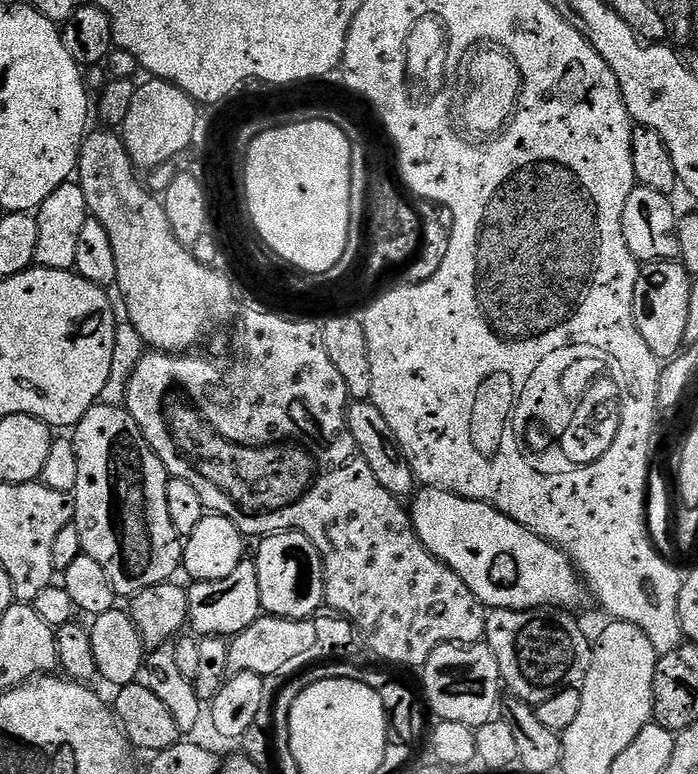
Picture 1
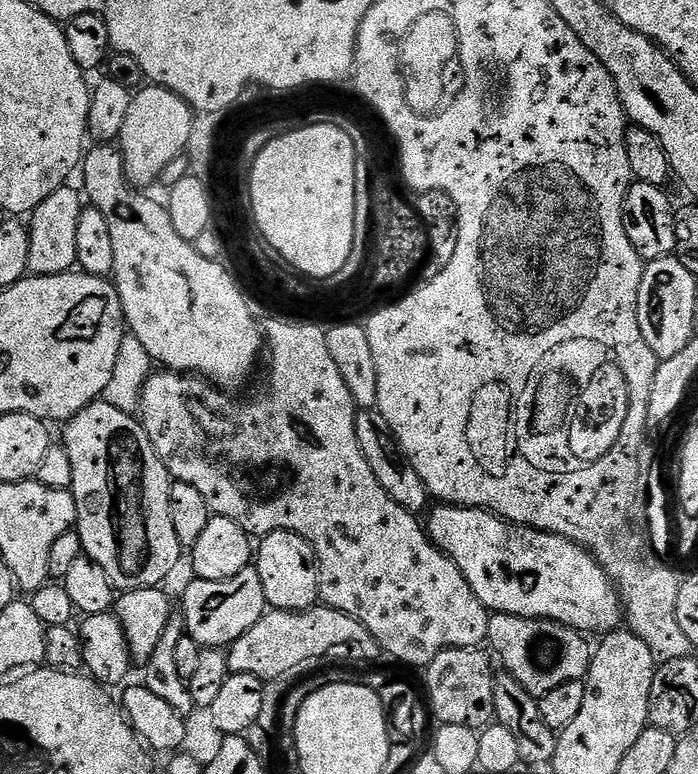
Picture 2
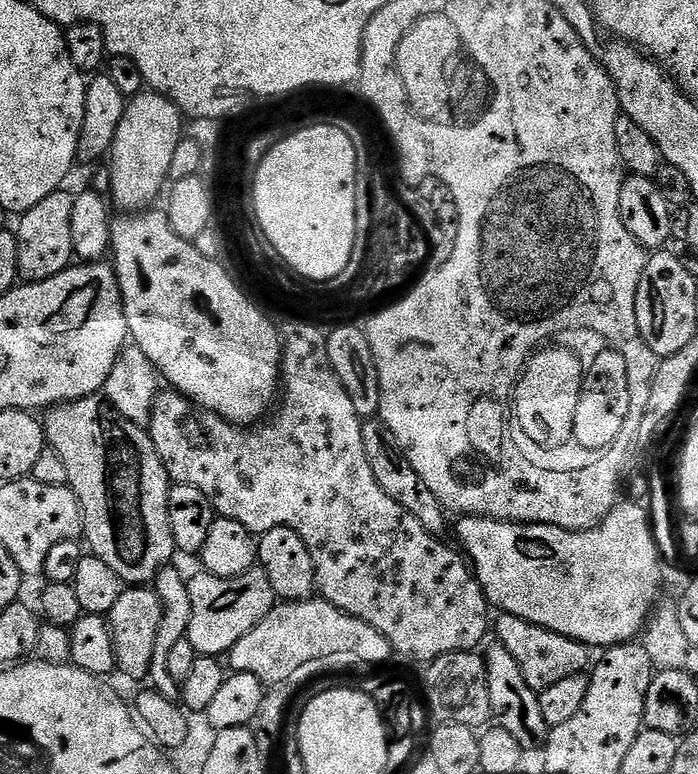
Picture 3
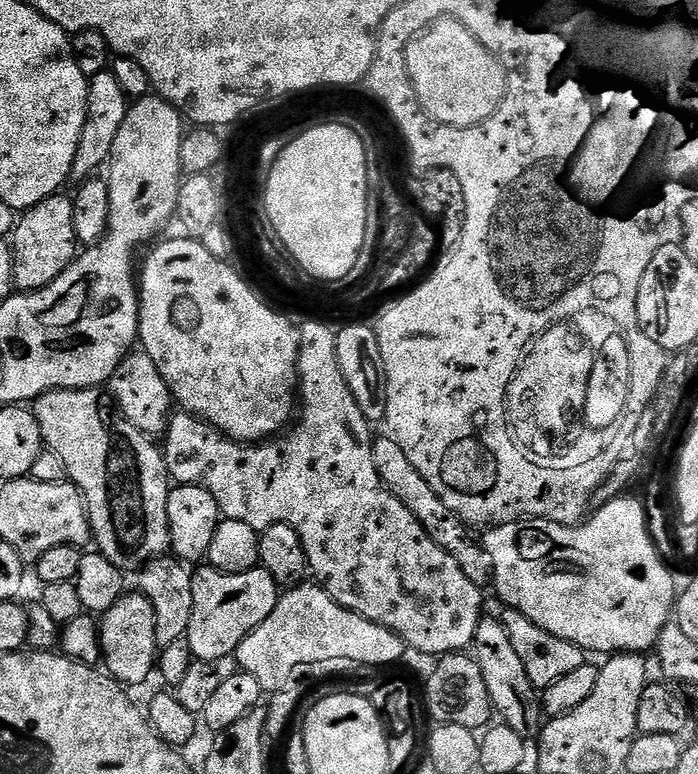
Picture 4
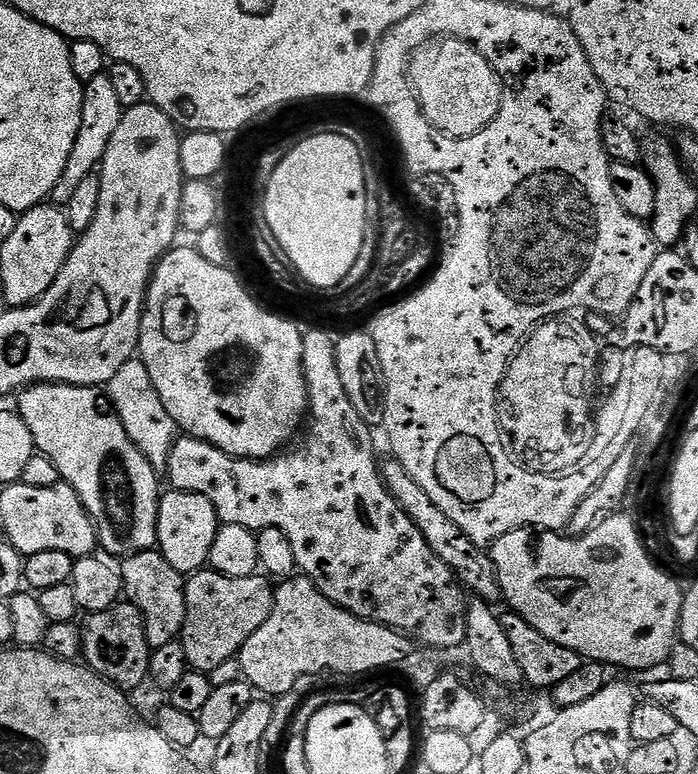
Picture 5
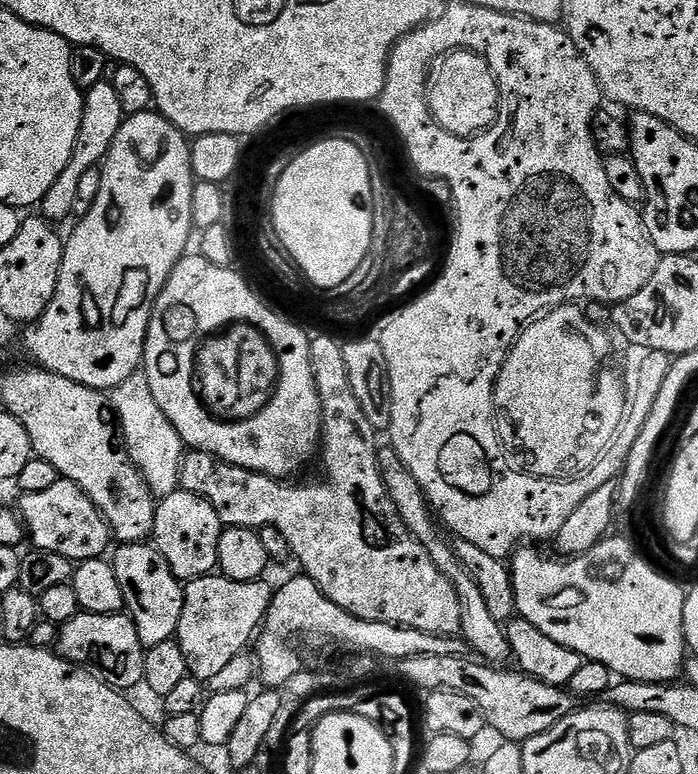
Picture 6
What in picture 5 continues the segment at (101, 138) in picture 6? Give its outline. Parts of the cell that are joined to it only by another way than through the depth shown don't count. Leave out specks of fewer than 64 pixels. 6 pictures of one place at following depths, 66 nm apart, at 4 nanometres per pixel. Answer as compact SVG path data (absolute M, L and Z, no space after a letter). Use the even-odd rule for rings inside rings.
M107 74L90 78L90 82L84 85L82 126L78 130L78 138L74 138L74 150L70 150L70 162L66 162L66 170L62 170L62 178L58 178L58 186L54 186L50 197L51 203L67 206L70 197L74 195L75 188L81 184L82 178L99 169L110 146L110 138L114 138L114 130L118 130L118 122L122 122L125 111L122 102L118 102L118 94Z

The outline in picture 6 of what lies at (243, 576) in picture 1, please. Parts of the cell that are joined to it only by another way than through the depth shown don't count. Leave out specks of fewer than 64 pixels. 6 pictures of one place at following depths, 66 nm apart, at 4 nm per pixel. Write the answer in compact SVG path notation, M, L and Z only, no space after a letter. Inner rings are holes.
M213 574L184 584L182 618L174 639L186 658L188 675L209 682L235 655L243 653L253 643L272 604L274 588L266 581L261 578L238 582L223 574Z

